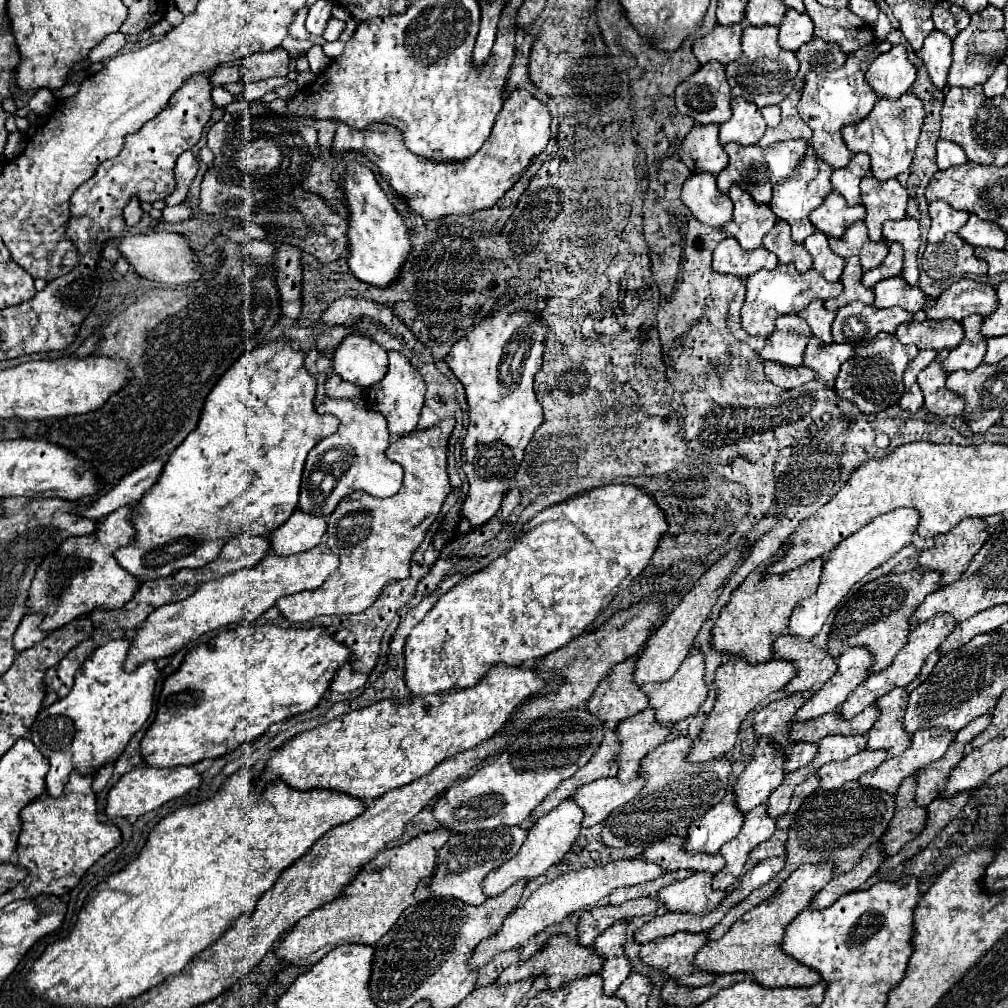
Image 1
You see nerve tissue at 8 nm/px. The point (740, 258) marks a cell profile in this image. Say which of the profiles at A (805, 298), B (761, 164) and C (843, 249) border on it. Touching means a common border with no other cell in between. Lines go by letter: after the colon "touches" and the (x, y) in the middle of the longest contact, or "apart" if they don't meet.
A: touches (762, 269)
B: apart
C: apart

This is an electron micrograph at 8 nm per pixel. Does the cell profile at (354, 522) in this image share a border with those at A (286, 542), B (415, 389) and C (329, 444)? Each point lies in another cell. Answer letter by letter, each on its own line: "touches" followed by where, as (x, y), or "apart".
A: touches (326, 529)
B: touches (407, 432)
C: touches (371, 493)

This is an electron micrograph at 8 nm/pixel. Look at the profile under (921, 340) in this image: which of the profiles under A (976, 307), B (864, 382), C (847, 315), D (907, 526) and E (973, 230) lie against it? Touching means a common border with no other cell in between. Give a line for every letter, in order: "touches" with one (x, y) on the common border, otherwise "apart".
A: touches (944, 319)
B: touches (906, 343)
C: touches (902, 323)
D: apart
E: apart

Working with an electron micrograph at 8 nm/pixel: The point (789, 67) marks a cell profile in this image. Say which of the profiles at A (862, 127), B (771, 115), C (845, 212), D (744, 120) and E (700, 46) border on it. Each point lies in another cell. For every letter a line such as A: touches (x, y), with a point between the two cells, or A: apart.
A: apart
B: touches (770, 105)
C: apart
D: touches (747, 101)
E: touches (741, 49)

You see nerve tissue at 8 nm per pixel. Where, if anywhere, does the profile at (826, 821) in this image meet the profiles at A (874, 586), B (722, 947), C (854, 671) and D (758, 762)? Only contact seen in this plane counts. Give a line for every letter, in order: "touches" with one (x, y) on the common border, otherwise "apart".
A: apart
B: touches (774, 893)
C: apart
D: apart

